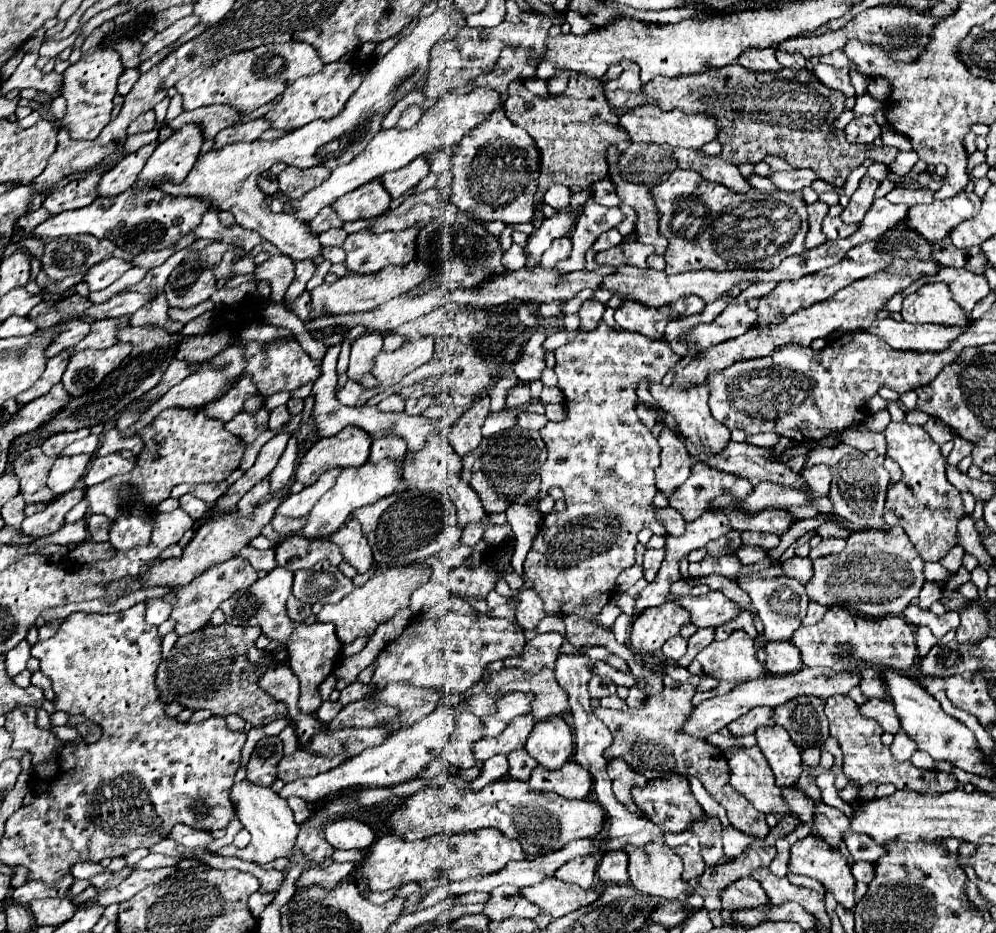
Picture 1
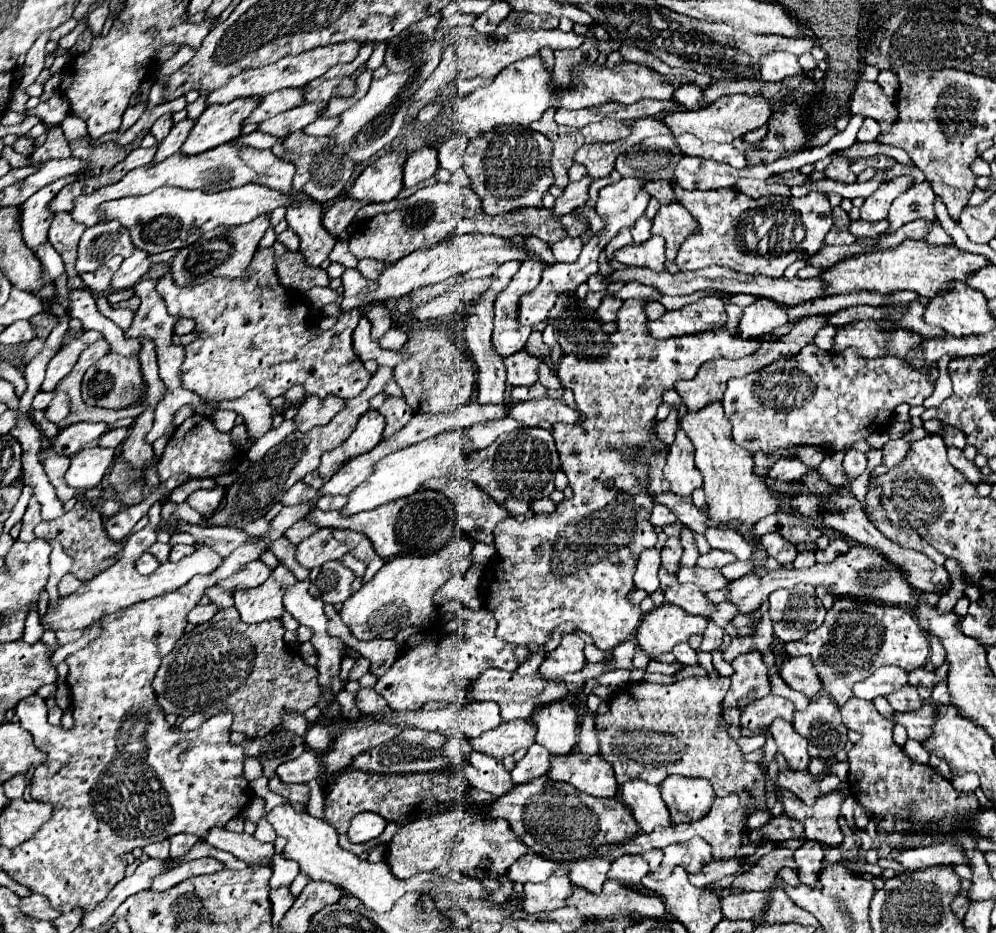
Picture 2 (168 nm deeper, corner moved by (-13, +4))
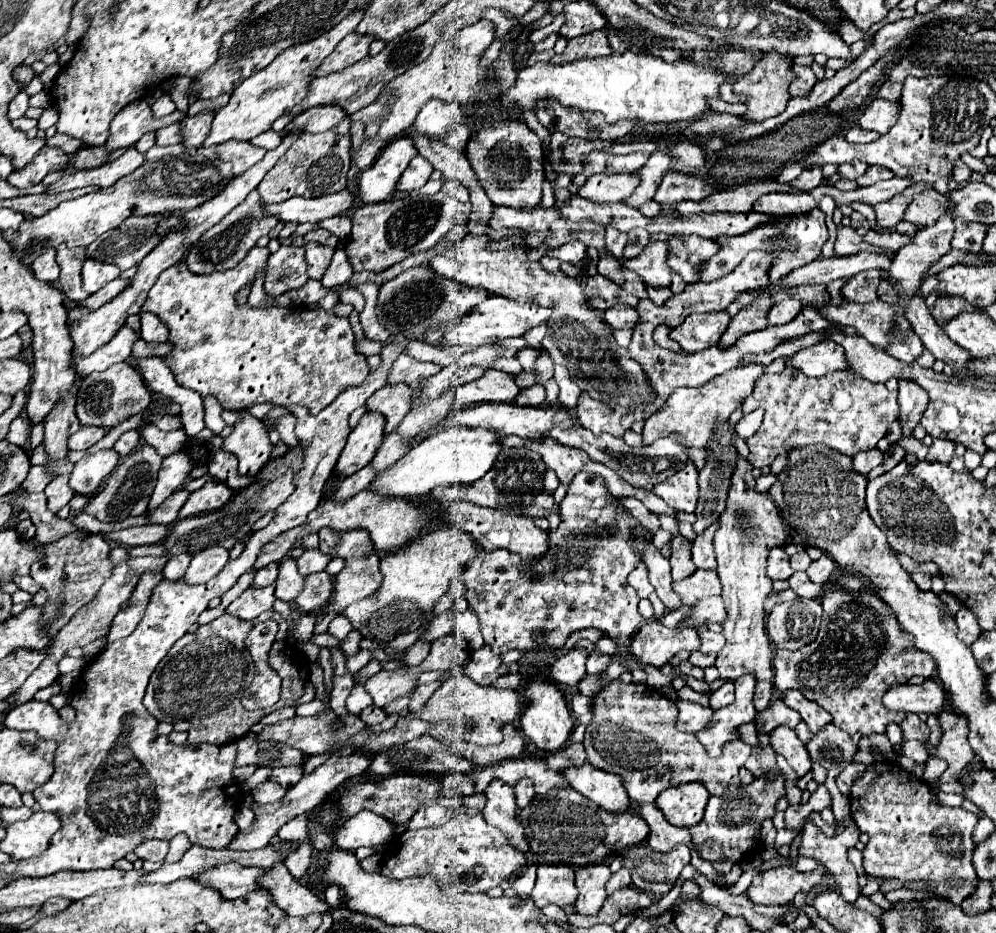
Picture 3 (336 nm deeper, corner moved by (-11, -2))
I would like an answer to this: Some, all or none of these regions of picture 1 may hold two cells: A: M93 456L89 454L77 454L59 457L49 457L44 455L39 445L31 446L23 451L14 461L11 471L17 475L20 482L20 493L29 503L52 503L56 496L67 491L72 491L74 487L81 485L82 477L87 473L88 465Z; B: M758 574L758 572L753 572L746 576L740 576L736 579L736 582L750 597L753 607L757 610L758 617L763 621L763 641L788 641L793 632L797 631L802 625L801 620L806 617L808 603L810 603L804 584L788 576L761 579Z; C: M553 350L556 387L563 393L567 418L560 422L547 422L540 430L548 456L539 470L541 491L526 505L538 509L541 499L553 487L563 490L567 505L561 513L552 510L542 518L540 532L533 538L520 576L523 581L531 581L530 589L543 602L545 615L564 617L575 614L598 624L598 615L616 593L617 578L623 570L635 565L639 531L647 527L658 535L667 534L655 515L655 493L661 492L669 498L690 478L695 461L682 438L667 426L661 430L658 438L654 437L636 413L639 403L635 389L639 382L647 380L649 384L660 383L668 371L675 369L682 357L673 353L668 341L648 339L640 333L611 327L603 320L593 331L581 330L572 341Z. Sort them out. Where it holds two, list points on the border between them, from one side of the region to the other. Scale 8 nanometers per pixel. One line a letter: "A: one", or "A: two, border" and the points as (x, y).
A: two, border (56, 458), (50, 468), (46, 481), (47, 486), (56, 495)
B: one
C: two, border (658, 438), (659, 463), (655, 469), (655, 486), (658, 491)

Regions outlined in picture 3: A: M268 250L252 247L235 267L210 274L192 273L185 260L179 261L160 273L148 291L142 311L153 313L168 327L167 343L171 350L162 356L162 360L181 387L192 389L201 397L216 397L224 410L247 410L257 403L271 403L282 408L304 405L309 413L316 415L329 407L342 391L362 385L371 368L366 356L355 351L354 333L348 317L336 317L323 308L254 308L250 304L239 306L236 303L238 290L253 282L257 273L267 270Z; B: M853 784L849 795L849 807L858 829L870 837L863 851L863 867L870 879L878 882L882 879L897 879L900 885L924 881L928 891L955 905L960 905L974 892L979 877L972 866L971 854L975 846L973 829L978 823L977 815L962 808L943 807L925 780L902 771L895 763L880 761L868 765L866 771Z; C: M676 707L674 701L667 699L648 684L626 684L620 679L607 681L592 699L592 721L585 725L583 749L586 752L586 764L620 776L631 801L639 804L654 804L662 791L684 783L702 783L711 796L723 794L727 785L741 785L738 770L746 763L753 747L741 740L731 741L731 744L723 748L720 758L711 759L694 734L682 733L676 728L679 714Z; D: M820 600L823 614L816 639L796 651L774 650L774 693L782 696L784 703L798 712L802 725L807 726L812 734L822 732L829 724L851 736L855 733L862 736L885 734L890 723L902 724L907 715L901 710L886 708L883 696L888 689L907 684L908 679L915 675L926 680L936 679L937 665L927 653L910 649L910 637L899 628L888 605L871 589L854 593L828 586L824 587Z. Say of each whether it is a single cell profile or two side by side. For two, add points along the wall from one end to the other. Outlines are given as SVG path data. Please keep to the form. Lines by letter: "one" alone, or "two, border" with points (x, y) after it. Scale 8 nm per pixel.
A: one
B: one
C: one
D: two, border (781, 695), (789, 689), (797, 689), (807, 699), (819, 704), (832, 718), (833, 723)

